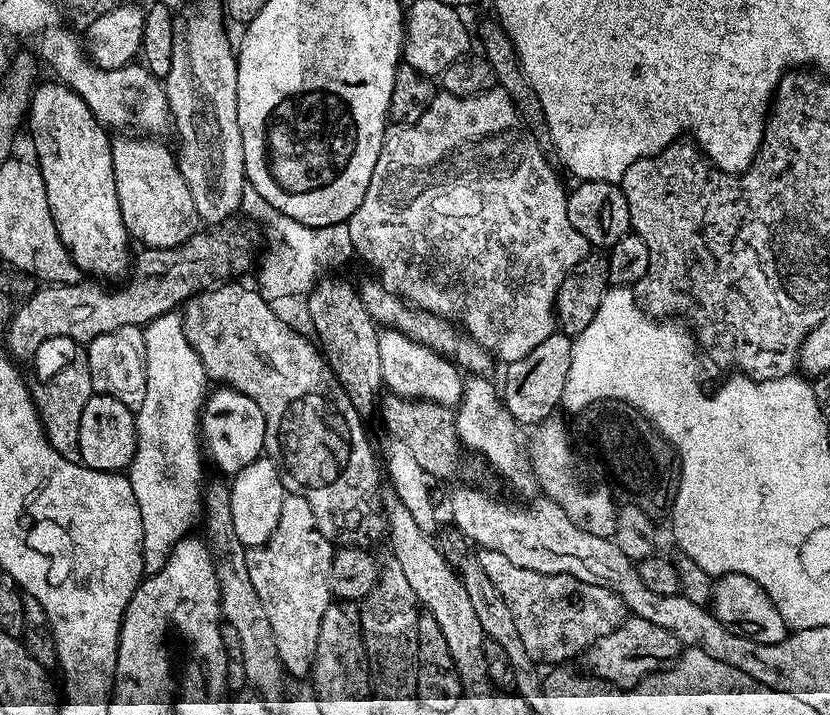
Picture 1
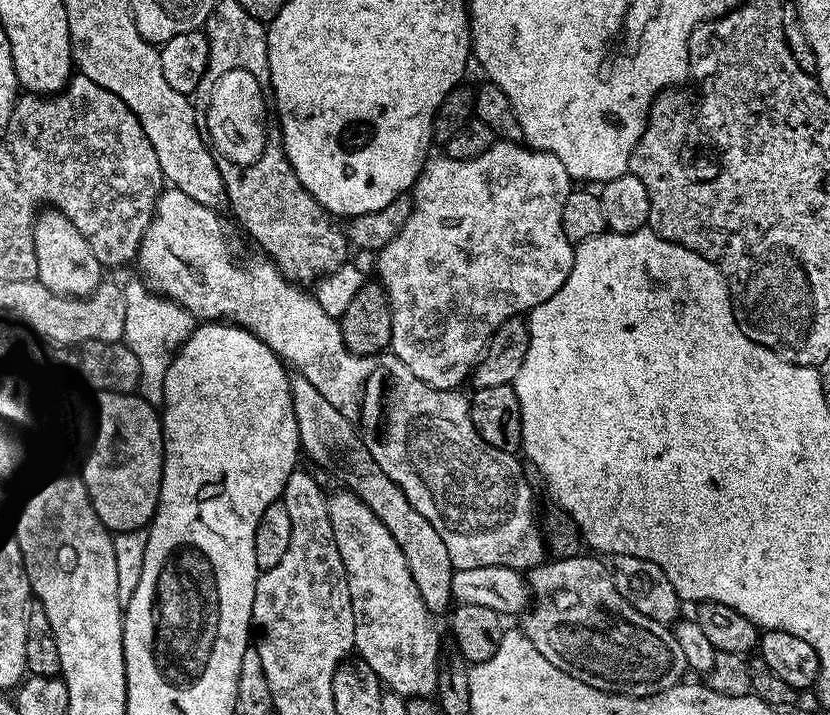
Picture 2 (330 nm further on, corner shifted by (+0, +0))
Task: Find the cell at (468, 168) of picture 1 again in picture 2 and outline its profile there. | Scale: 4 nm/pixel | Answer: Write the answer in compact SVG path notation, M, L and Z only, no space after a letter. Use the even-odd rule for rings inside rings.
M497 139L496 143L490 146L490 150L478 154L478 158L455 160L447 154L440 154L437 160L436 157L429 159L424 165L410 192L414 205L410 218L402 226L400 233L387 246L381 248L375 257L376 268L380 271L379 283L384 285L392 307L390 350L402 362L406 362L406 366L410 366L410 371L422 378L422 382L426 382L431 388L459 389L460 383L463 380L465 383L471 377L472 370L480 361L480 355L488 345L488 339L494 334L494 330L498 330L498 326L502 326L502 322L510 318L531 312L533 308L552 297L560 289L562 282L566 282L576 254L572 241L566 238L562 230L562 206L566 206L566 198L573 188L574 184L566 166L562 166L562 162L554 158L554 154L539 152L537 148L527 147L515 140Z

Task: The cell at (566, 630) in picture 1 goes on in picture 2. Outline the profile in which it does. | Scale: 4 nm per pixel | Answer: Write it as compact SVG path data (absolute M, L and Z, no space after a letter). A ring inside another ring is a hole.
M592 554L552 560L531 569L526 579L530 589L530 607L523 613L522 631L530 642L534 642L534 650L558 666L558 670L586 682L586 686L594 686L594 690L634 697L653 696L677 687L683 681L680 679L686 673L688 663L686 658L682 658L682 646L678 646L675 631L667 624L654 622L654 618L646 618L646 614L638 614L638 610L618 594L618 586L614 586L605 561L603 564Z

